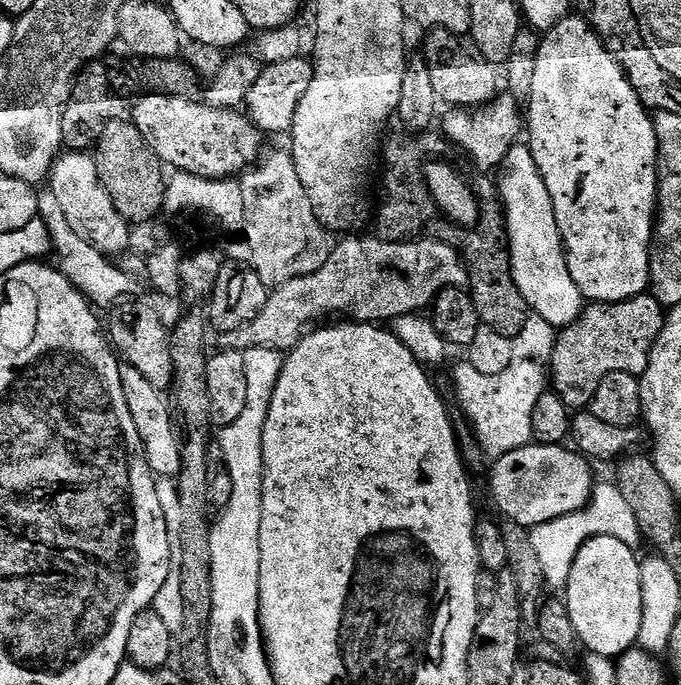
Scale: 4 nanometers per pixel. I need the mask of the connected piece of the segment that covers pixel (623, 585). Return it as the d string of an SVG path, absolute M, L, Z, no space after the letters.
M595 536L588 540L570 566L568 584L562 599L568 605L568 617L576 631L576 639L592 651L596 658L619 658L640 639L642 630L642 570L637 549L626 546L616 537Z

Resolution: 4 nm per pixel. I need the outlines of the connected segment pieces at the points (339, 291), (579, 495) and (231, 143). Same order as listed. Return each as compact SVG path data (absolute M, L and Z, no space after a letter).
M356 234L341 239L344 241L329 251L327 262L318 270L314 270L314 274L299 276L271 289L266 306L262 306L262 310L258 310L258 314L250 318L250 322L223 333L219 337L219 347L242 353L248 348L269 348L283 353L285 350L291 350L313 325L323 321L320 320L323 316L332 315L332 318L347 318L352 322L379 325L381 322L394 321L399 316L423 313L424 307L427 304L429 307L442 290L464 288L467 285L468 270L464 267L459 252L453 245L446 244L439 238L413 238L398 244L391 244L379 238L371 239L359 240Z
M533 442L525 448L499 457L493 464L496 465L488 480L493 502L500 508L536 508L536 524L550 522L578 511L586 507L592 496L593 465L568 446Z
M186 96L141 97L133 106L130 119L161 165L199 178L227 180L239 177L257 163L262 133L239 111L211 108L203 102L195 104L195 99Z

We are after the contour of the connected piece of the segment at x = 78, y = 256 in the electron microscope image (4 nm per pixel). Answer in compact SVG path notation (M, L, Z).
M51 198L41 199L39 219L46 222L52 235L52 252L57 256L58 267L64 277L84 295L85 300L93 305L112 304L123 296L128 296L135 290L137 282L131 275L123 272L111 259L105 258L96 249L91 248L66 222L62 210L58 210L58 202Z

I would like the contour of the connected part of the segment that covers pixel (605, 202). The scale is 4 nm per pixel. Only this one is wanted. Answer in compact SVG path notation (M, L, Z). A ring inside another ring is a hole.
M569 14L539 37L536 61L534 62L534 78L530 85L526 105L528 105L528 112L526 108L526 145L534 156L546 190L550 190L550 202L556 215L560 240L564 244L564 255L568 257L568 269L570 278L574 278L574 286L578 286L585 301L597 304L613 304L645 295L649 291L652 275L650 249L656 222L656 182L658 179L656 175L656 155L658 154L656 126L649 109L645 108L644 103L638 98L638 94L630 86L628 79L624 77L619 62L604 49L604 44L596 37L596 33L588 25L585 17L579 14Z

